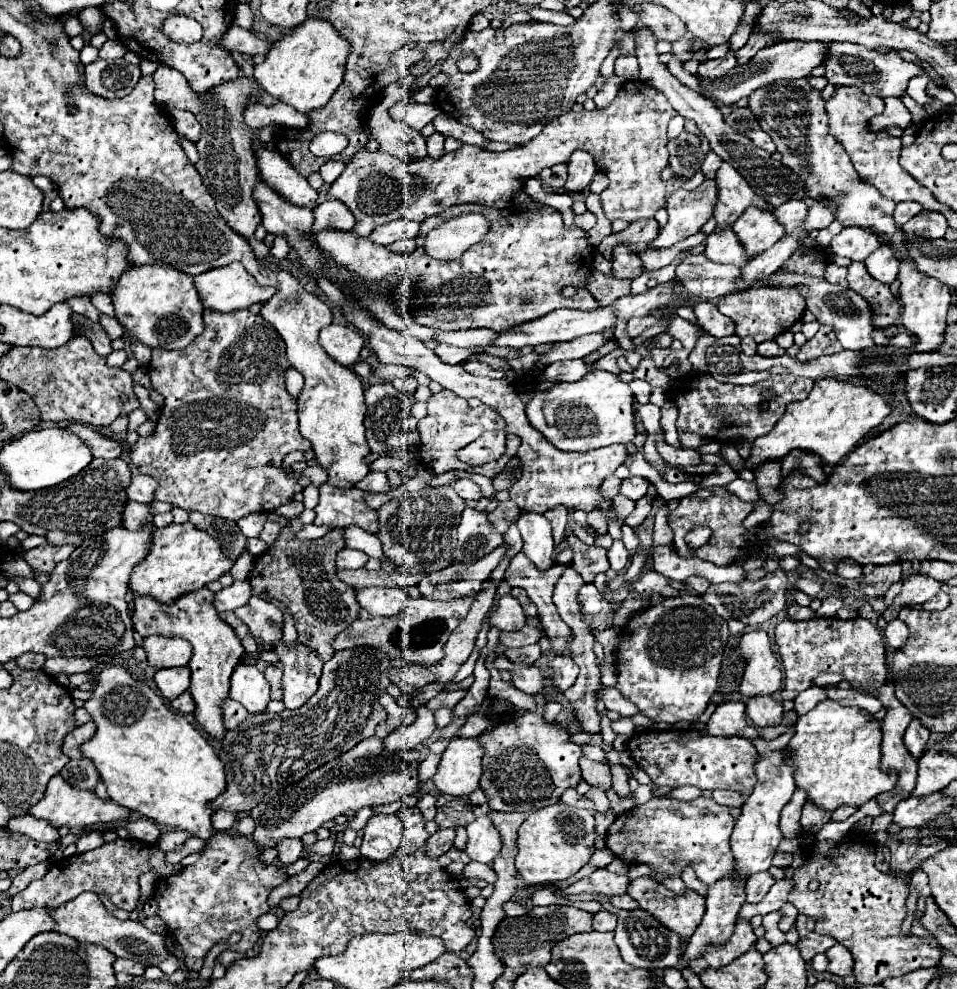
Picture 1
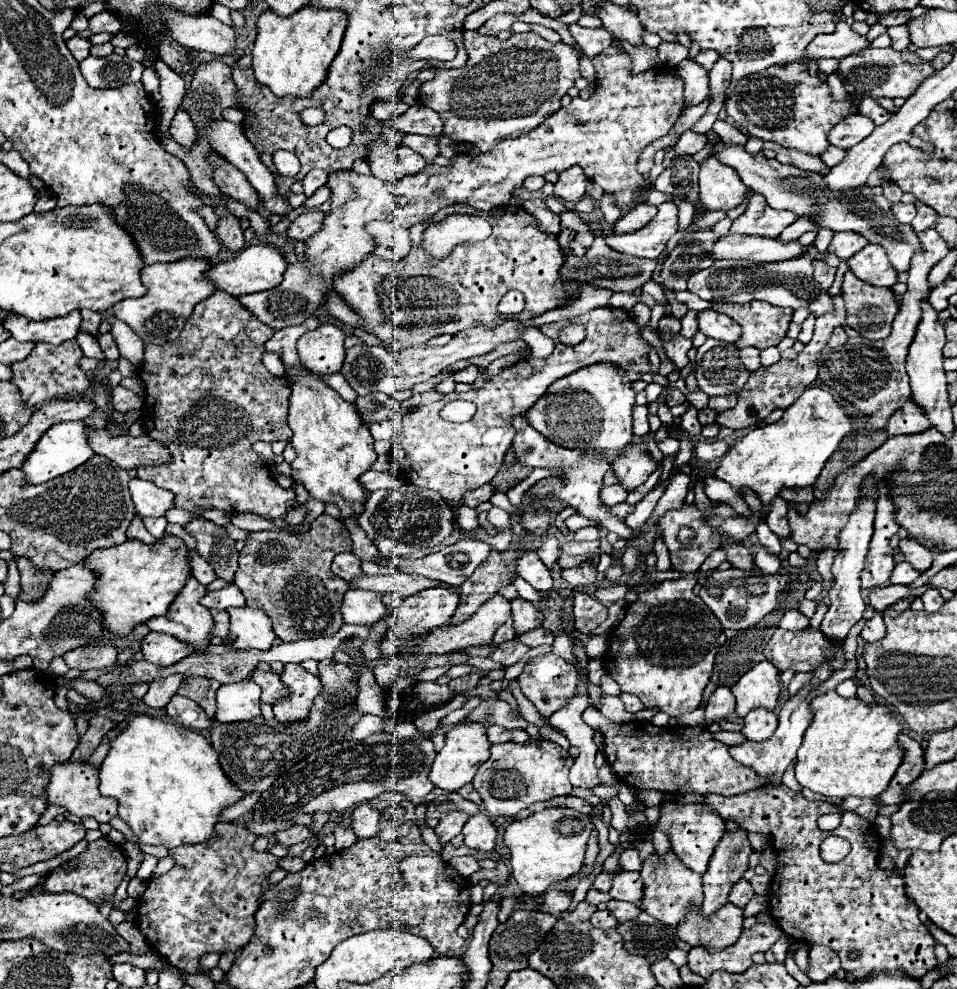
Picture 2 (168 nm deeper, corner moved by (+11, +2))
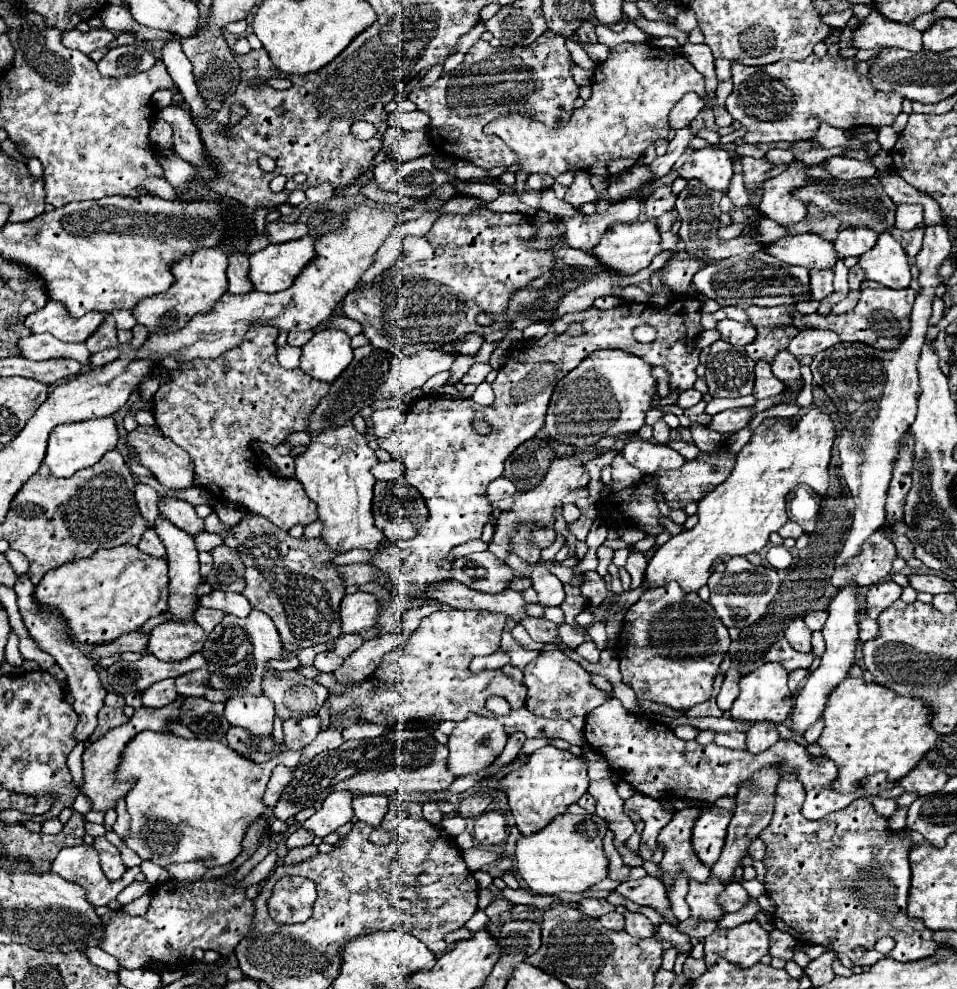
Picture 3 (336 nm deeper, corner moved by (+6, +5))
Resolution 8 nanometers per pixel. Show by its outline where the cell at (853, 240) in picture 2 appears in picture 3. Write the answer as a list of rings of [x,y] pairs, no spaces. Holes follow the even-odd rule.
[[[848,227],[838,233],[834,247],[842,257],[850,257],[850,255],[860,257],[868,249],[872,249],[876,245],[876,241],[878,241],[876,231],[872,231],[868,227]]]

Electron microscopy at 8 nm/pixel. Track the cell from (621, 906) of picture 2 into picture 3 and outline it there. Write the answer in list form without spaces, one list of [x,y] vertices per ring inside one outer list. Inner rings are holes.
[[[626,913],[626,927],[624,931],[632,937],[638,937],[638,939],[648,939],[648,937],[654,937],[654,925],[642,915],[642,913]]]

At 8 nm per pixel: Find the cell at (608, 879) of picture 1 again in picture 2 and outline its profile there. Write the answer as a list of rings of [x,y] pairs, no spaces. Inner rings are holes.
[[[619,870],[617,874],[613,874],[611,878],[611,890],[609,896],[615,900],[625,900],[625,902],[633,902],[637,904],[641,900],[641,890],[643,890],[643,882],[639,878],[639,872],[627,872],[627,870]]]

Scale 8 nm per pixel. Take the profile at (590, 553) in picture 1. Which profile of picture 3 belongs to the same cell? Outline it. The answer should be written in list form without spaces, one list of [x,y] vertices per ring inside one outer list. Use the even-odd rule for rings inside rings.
[[[590,571],[584,575],[584,583],[582,583],[582,595],[588,599],[588,603],[592,607],[598,607],[602,603],[606,603],[608,599],[608,589],[606,589],[606,581],[604,577],[600,577],[598,573]]]

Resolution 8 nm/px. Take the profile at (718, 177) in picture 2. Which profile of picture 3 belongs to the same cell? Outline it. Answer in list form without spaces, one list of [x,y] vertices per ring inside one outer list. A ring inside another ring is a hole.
[[[714,145],[694,151],[678,169],[678,177],[698,179],[706,187],[726,193],[732,179],[732,163],[728,159],[728,151]]]

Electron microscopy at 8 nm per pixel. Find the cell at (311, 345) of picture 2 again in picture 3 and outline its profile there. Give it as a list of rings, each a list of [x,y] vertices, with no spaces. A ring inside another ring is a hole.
[[[324,329],[302,347],[300,369],[324,383],[332,383],[352,361],[350,337],[344,331]]]

